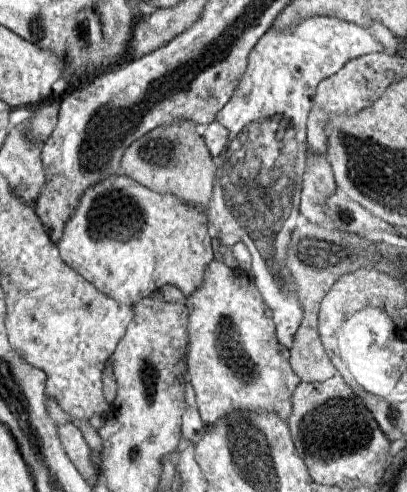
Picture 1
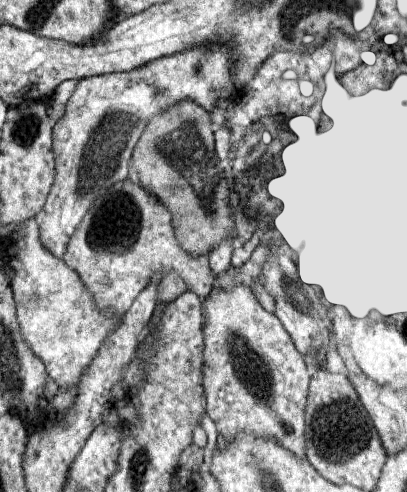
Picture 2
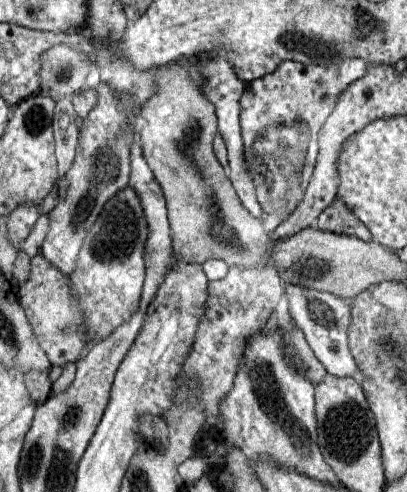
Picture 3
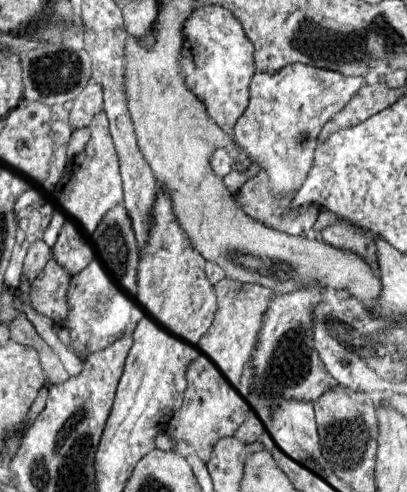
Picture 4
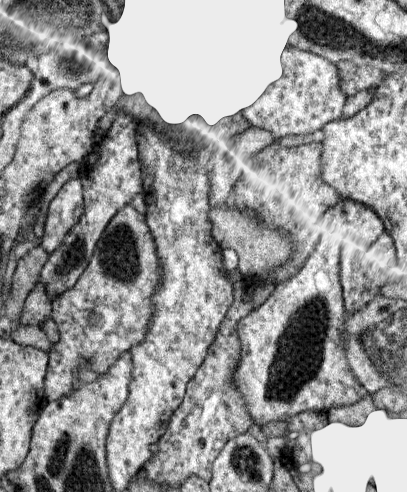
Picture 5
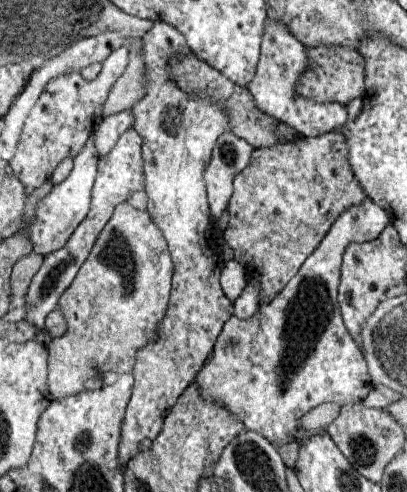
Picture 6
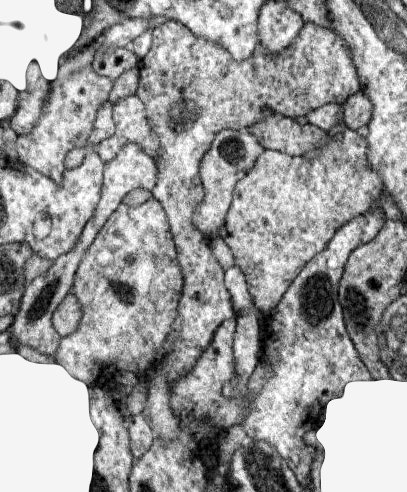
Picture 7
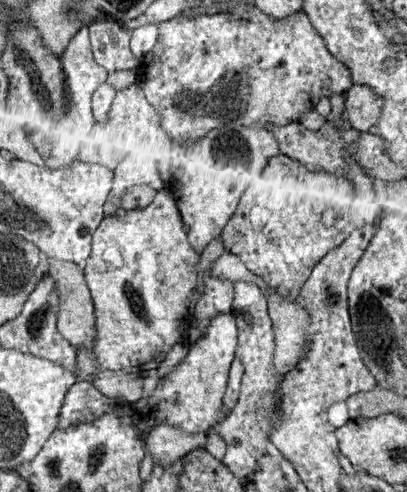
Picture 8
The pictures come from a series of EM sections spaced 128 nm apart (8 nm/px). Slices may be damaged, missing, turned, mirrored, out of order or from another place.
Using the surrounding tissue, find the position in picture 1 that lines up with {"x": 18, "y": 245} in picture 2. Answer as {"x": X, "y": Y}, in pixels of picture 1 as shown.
{"x": 18, "y": 245}

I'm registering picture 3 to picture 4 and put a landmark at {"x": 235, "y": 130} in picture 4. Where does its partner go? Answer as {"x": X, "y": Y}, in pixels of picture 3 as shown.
{"x": 240, "y": 125}

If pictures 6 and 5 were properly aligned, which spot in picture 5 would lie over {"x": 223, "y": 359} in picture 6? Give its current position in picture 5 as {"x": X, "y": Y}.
{"x": 226, "y": 361}

